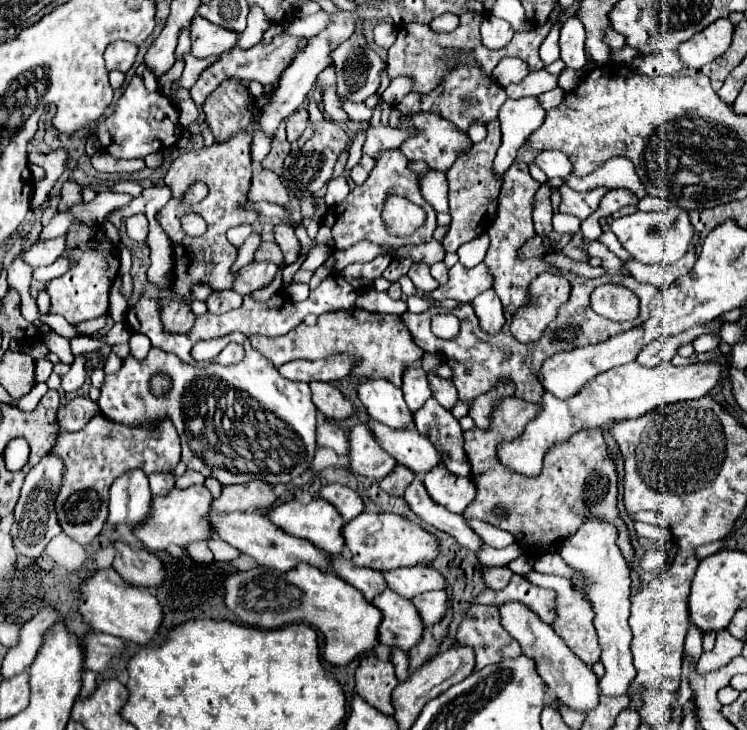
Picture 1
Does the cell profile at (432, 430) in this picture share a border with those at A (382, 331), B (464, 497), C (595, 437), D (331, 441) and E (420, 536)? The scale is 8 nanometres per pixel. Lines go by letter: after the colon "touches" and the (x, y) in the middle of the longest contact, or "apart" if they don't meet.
A: apart
B: touches (452, 471)
C: touches (465, 453)
D: apart
E: apart

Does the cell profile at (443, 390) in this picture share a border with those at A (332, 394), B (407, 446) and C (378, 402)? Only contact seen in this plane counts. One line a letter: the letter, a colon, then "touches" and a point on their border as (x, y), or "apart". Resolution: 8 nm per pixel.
A: apart
B: apart
C: apart

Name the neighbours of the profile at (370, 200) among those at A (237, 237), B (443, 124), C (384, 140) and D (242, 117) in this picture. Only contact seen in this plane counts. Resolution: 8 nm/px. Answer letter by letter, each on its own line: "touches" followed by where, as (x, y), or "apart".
A: apart
B: touches (404, 154)
C: touches (386, 149)
D: apart

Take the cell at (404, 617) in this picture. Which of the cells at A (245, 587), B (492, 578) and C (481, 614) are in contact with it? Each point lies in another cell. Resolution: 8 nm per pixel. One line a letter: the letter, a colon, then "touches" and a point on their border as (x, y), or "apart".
A: touches (380, 622)
B: apart
C: apart

